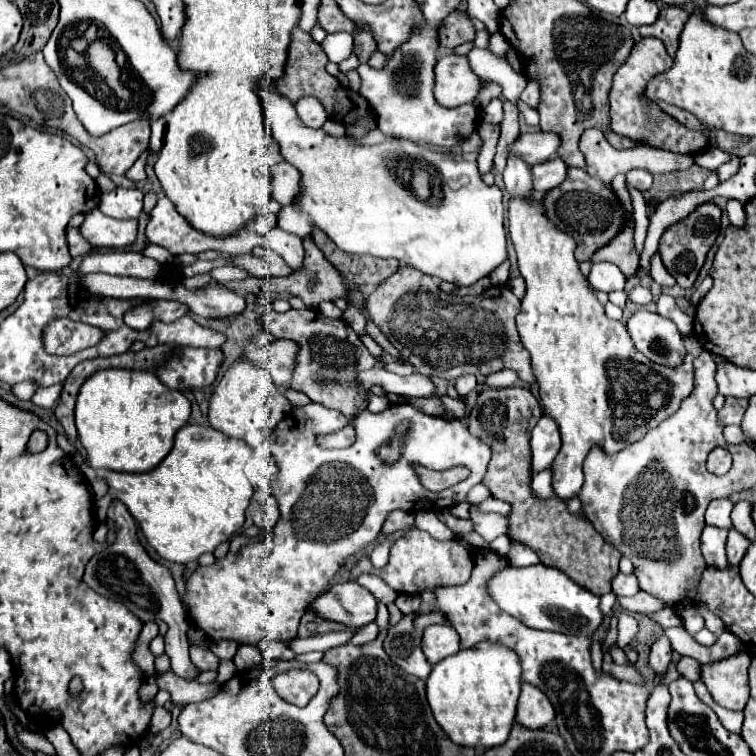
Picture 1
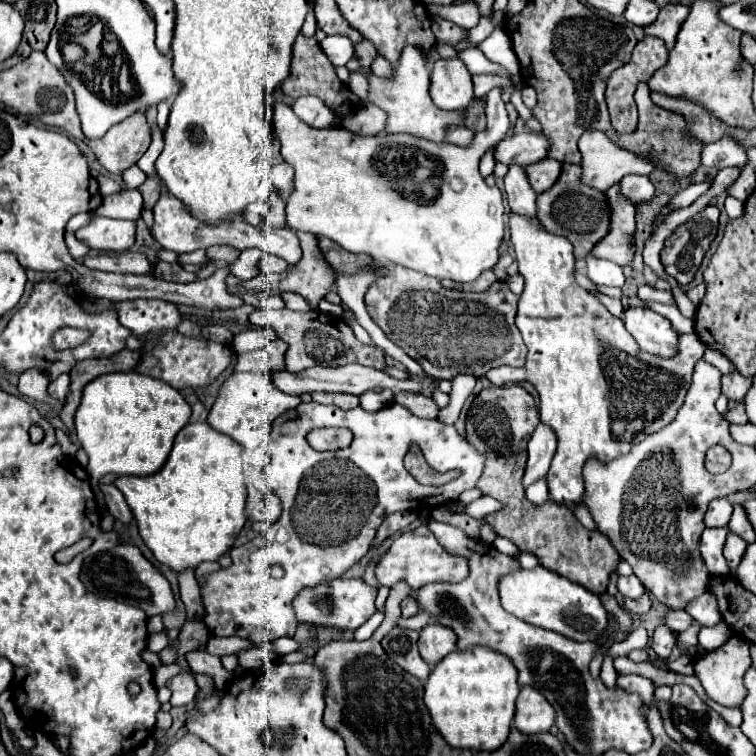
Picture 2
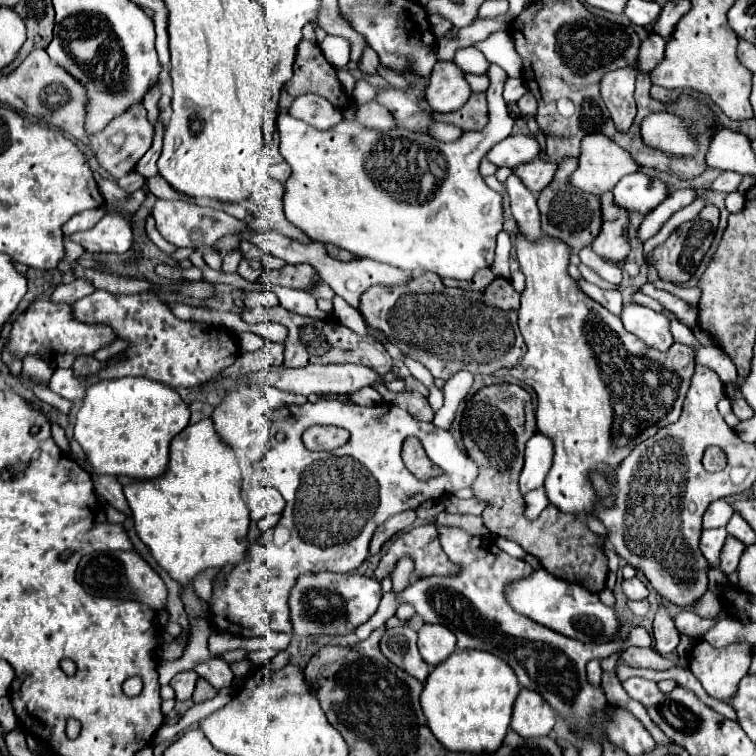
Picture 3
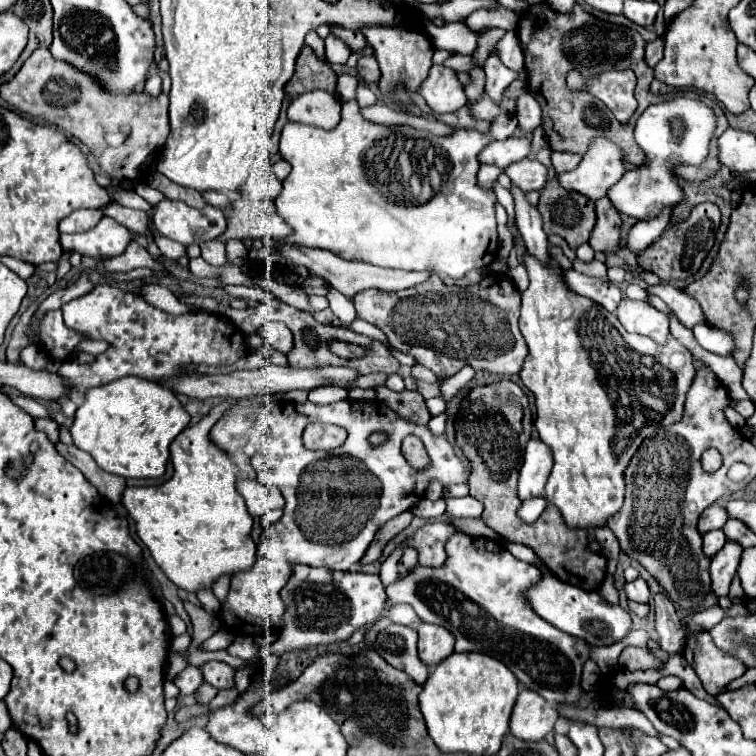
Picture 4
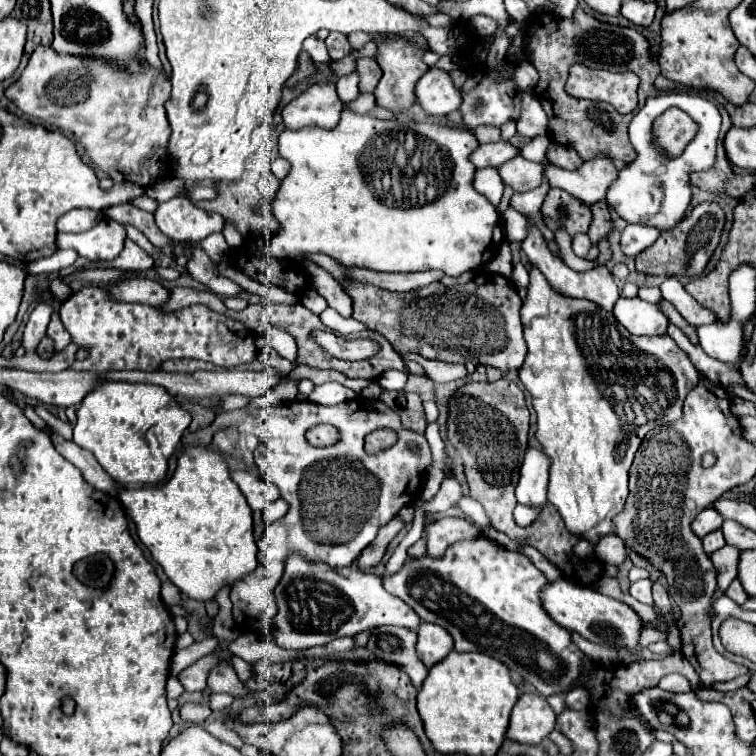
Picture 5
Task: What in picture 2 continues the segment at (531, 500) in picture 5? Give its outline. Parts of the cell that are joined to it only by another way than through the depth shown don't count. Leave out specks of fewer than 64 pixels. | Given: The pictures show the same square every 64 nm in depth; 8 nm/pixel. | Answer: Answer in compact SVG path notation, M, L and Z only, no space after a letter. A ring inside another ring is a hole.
M540 424L534 430L532 438L528 440L528 462L526 462L526 472L522 478L524 488L528 488L530 484L538 482L540 478L548 474L554 452L556 452L554 432L548 426Z

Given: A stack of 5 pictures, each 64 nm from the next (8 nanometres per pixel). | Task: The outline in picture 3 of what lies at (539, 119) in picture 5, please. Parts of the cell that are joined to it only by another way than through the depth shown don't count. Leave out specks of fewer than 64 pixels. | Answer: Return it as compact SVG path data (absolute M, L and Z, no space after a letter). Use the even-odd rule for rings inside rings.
M526 92L520 100L518 100L518 110L520 110L520 116L526 118L526 116L536 116L536 98Z

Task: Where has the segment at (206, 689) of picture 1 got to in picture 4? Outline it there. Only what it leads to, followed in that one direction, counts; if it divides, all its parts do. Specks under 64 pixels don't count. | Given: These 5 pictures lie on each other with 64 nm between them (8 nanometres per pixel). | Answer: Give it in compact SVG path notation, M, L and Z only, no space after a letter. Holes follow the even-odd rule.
M192 666L192 668L182 670L182 672L174 678L174 684L180 688L180 694L182 694L182 696L196 692L196 690L204 684L204 676L202 676L200 666Z

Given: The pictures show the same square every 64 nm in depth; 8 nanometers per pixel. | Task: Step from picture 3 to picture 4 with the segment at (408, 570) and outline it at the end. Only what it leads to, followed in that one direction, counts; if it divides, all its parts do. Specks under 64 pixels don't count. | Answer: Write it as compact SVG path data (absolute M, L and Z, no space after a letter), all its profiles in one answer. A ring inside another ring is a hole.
M406 548L406 550L404 550L404 556L402 556L400 564L398 564L400 574L404 574L406 570L412 570L416 564L418 564L418 550L414 550L414 548Z

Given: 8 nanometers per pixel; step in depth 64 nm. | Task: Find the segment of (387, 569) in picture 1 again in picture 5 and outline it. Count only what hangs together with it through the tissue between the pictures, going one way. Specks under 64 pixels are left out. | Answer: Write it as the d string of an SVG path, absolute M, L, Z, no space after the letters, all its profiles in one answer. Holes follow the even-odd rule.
M442 518L428 526L428 554L442 556L442 550L446 550L454 542L462 540L474 540L480 536L480 530L464 520L464 518Z

